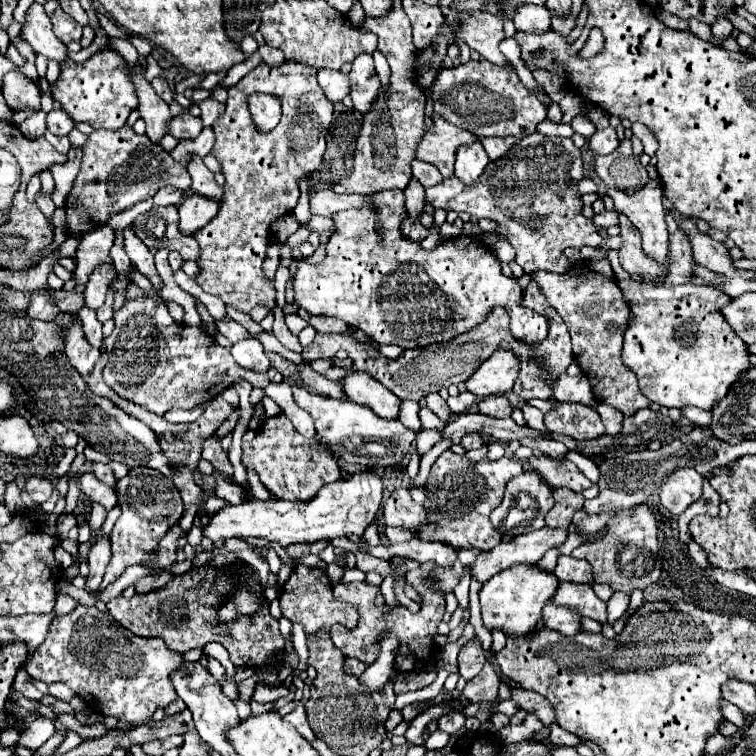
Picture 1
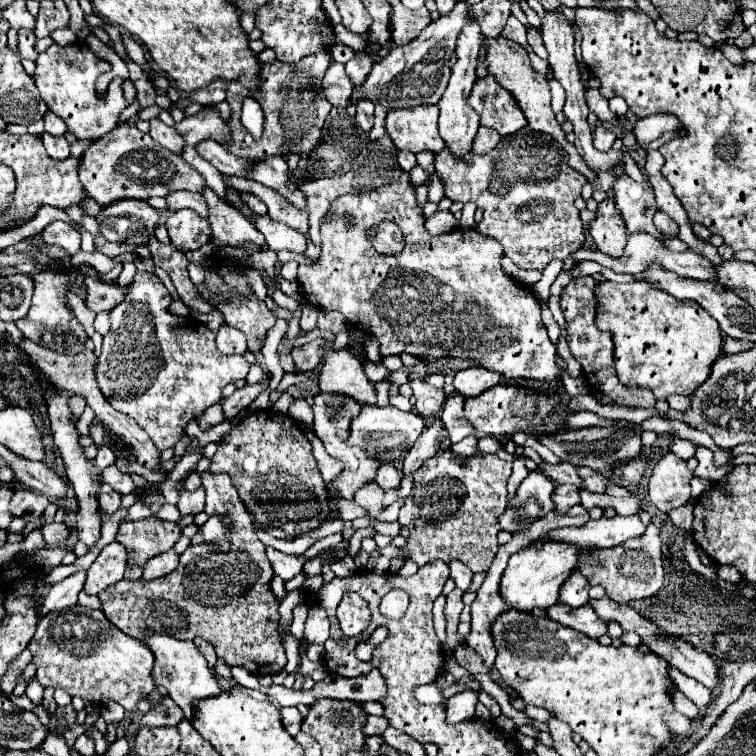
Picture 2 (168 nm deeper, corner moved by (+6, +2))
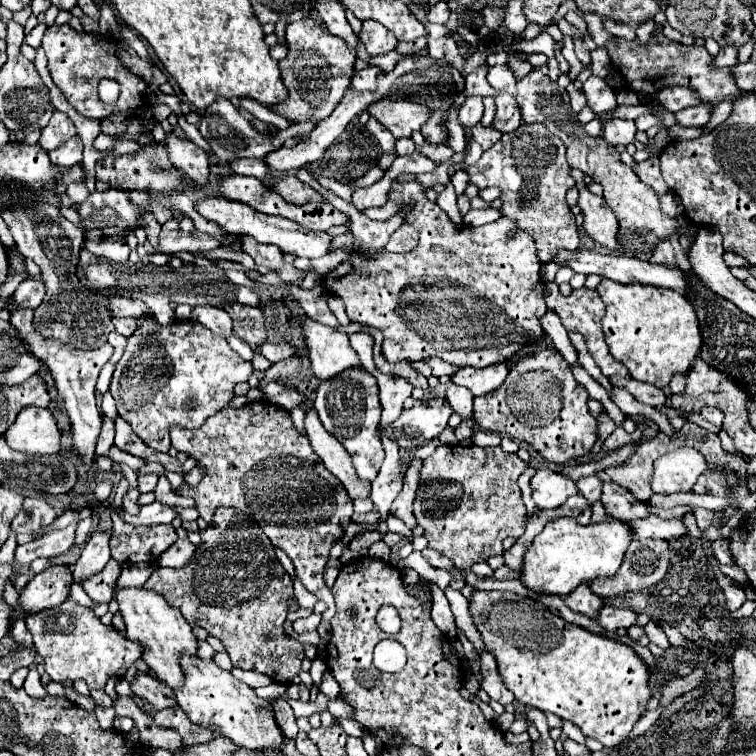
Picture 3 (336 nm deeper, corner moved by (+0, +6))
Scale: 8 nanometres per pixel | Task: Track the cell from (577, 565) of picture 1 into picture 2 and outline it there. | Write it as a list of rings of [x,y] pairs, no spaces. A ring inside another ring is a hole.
[[[576,570],[576,574],[572,574],[572,578],[568,578],[568,582],[560,588],[560,602],[570,608],[580,608],[588,602],[588,590],[588,580],[580,574],[580,570]]]

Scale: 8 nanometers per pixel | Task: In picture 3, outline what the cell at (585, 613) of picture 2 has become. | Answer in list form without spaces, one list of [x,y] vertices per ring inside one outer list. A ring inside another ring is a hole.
[[[602,604],[602,608],[598,610],[598,618],[594,618],[594,622],[602,626],[606,632],[614,632],[616,628],[632,626],[636,622],[636,614],[626,608],[614,608]]]

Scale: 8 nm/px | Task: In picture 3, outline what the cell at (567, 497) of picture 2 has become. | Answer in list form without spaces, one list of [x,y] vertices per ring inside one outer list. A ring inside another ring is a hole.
[[[588,476],[588,478],[580,478],[576,482],[578,486],[578,494],[582,494],[588,502],[598,502],[600,494],[602,494],[602,480],[596,476]]]

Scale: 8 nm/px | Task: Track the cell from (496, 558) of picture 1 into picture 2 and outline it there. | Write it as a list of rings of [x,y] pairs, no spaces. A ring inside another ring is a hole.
[[[602,516],[600,520],[590,520],[584,526],[552,530],[552,534],[546,534],[544,538],[558,540],[558,542],[572,542],[580,546],[612,548],[630,538],[642,536],[644,530],[646,524],[642,524],[638,516],[614,516],[614,518]]]

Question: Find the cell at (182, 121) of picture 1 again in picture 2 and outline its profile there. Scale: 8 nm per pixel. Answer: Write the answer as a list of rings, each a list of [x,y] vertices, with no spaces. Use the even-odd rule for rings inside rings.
[[[202,108],[196,116],[174,124],[174,128],[190,146],[198,146],[204,140],[214,140],[222,146],[232,142],[232,132],[216,108]]]

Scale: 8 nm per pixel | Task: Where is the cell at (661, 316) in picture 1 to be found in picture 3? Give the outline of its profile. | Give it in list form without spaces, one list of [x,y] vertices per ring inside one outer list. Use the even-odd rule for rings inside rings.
[[[602,280],[596,290],[606,304],[606,316],[602,318],[602,328],[610,352],[618,362],[622,362],[630,370],[632,378],[650,382],[656,388],[666,388],[672,376],[676,374],[686,376],[690,372],[690,366],[698,358],[698,348],[702,348],[702,330],[698,316],[694,314],[694,306],[684,294],[666,288],[654,288],[654,286],[618,284],[612,280]]]

